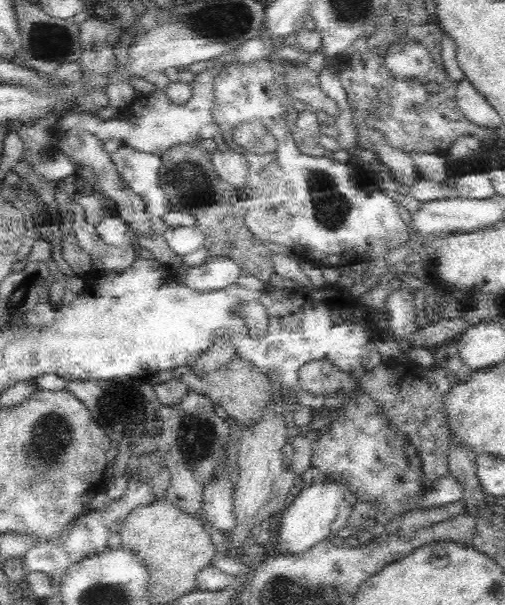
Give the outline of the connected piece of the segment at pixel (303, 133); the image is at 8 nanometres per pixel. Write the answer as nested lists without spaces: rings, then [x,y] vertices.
[[[308,111],[299,113],[295,125],[290,130],[300,152],[314,156],[315,159],[323,158],[323,155],[327,153],[327,150],[319,143],[323,126],[317,122],[315,114]]]

